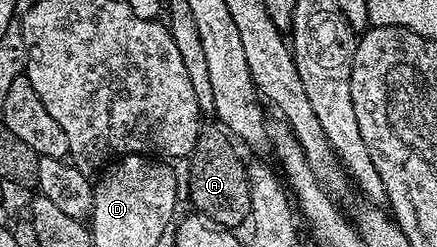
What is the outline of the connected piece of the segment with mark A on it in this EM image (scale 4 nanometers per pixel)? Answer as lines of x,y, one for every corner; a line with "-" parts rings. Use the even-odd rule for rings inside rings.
202,125
199,136
195,140
195,148
187,159
189,198
193,201
192,209
196,213
207,215
212,222
224,224
229,228
241,226
244,222
246,225
251,208
246,159
241,159
234,139
220,125
212,125

